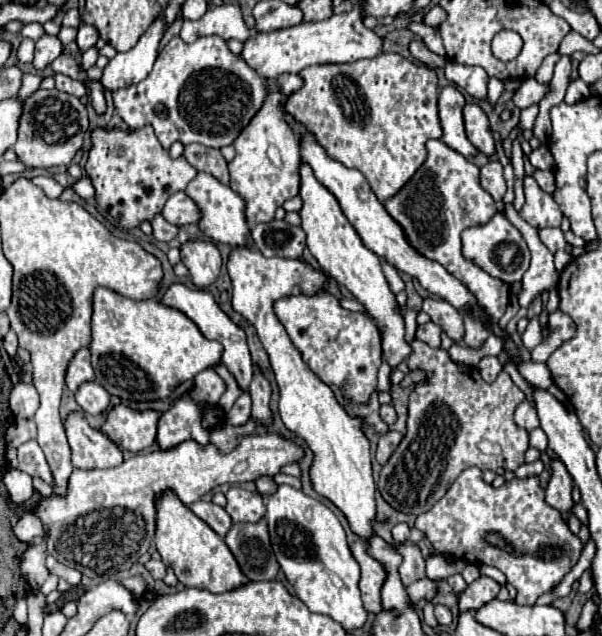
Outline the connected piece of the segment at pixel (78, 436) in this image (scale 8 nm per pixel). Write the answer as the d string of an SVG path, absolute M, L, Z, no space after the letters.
M78 410L64 418L64 428L68 444L72 450L74 468L82 470L104 470L120 466L122 452L114 442L110 442L100 430L90 428L86 416Z

